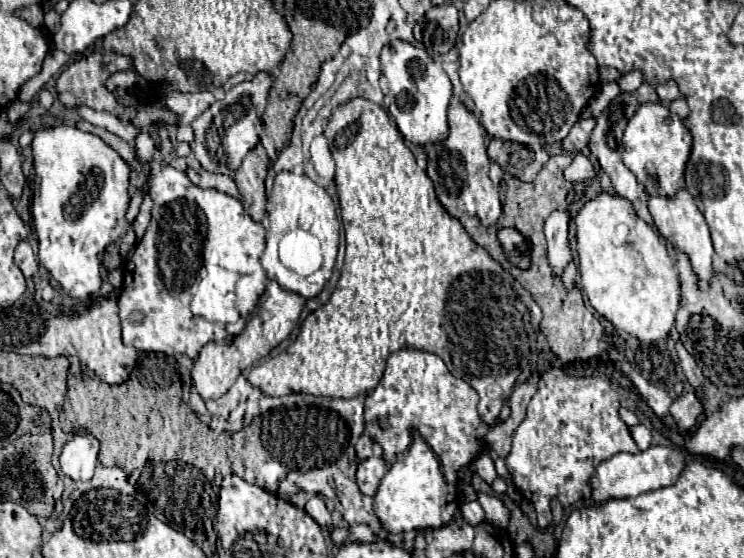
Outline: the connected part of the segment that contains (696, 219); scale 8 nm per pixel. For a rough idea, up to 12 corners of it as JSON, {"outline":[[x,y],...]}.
{"outline":[[692,195],[648,201],[668,249],[686,253],[708,289],[714,247]]}

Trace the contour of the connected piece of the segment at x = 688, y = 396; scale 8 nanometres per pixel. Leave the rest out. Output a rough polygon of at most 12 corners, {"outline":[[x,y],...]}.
{"outline":[[694,391],[682,393],[670,409],[682,429],[694,427],[706,411]]}

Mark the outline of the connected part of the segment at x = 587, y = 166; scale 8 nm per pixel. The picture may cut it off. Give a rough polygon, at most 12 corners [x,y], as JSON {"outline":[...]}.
{"outline":[[582,153],[572,157],[564,177],[572,183],[596,175],[592,161]]}

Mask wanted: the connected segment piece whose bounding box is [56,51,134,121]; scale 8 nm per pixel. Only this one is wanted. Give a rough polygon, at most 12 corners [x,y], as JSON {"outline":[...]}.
{"outline":[[84,55],[62,71],[56,89],[66,107],[88,105],[122,121],[118,105],[104,81],[126,71],[130,57]]}

